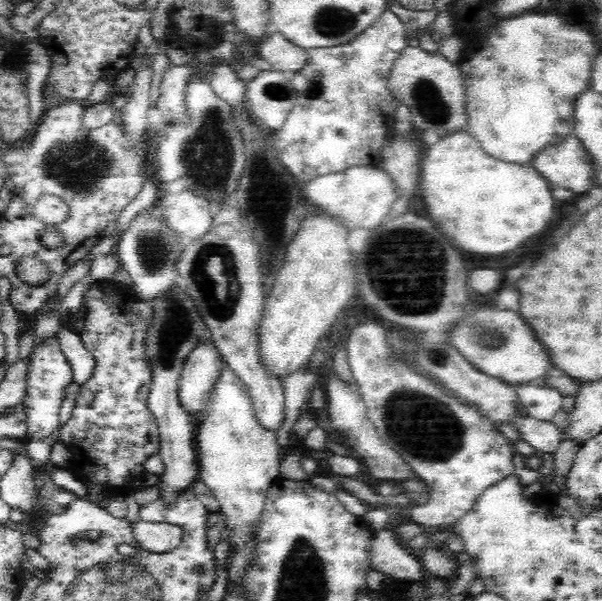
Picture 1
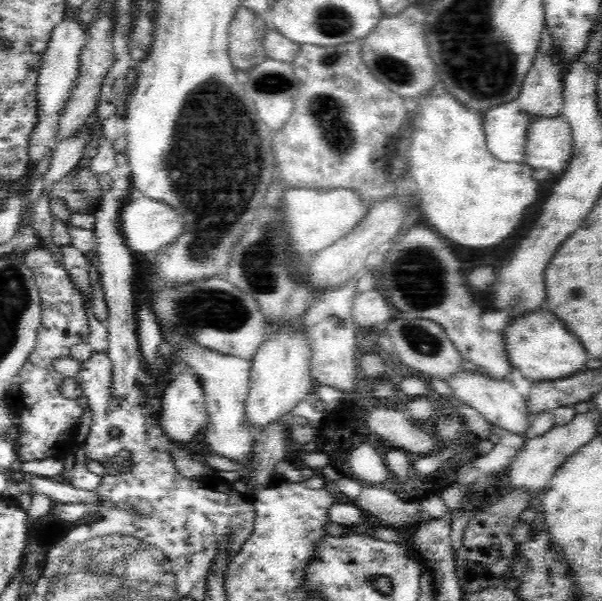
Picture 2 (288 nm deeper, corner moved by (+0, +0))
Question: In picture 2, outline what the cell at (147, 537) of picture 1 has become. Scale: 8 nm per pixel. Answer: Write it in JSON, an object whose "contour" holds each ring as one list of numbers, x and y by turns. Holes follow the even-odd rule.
{"contour":[[24,474,24,482,30,484,32,494,46,494,56,504,100,504,102,502,102,496,98,496,96,492,76,490,70,482,62,482,60,478,46,478,46,476,38,476,38,474]]}

